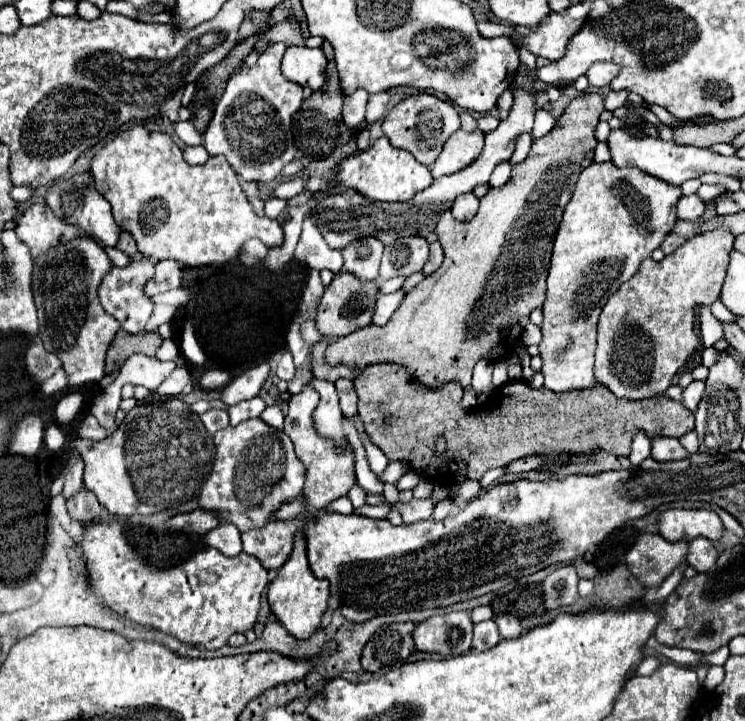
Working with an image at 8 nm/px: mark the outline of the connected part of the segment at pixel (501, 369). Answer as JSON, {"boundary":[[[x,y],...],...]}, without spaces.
{"boundary":[[[498,362],[494,364],[492,380],[496,387],[501,387],[502,385],[505,385],[509,381],[507,367],[505,364],[501,364]]]}

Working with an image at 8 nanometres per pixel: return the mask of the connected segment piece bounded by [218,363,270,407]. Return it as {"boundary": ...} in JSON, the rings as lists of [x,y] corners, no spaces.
{"boundary":[[[258,363],[258,367],[252,367],[250,371],[244,371],[242,375],[234,377],[226,387],[220,389],[220,401],[230,405],[236,405],[240,401],[252,399],[258,395],[260,387],[270,375],[270,365],[268,363]]]}

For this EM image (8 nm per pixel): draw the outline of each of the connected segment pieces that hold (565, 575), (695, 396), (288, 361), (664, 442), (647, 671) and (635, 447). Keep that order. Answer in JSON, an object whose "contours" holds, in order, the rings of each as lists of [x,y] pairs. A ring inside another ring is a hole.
{"contours":[[[[562,565],[550,573],[542,583],[546,611],[552,613],[564,605],[572,605],[578,599],[578,581],[574,565]]],[[[692,381],[686,389],[684,389],[684,407],[690,409],[690,411],[696,411],[700,399],[702,399],[702,393],[704,393],[704,381]]],[[[286,353],[282,359],[280,359],[280,363],[278,363],[278,369],[276,369],[276,375],[280,377],[280,379],[284,379],[284,381],[290,381],[292,377],[294,377],[294,363],[292,363],[292,355],[290,353]]],[[[652,439],[652,459],[666,463],[666,461],[678,461],[678,459],[686,459],[690,457],[690,453],[680,445],[678,439]]],[[[646,657],[640,665],[638,665],[638,669],[634,671],[634,675],[652,675],[656,669],[658,669],[658,659],[656,657]]],[[[638,431],[638,435],[634,437],[634,443],[632,443],[630,461],[634,467],[638,467],[646,457],[650,457],[650,439],[646,435],[642,435],[642,431]]]]}

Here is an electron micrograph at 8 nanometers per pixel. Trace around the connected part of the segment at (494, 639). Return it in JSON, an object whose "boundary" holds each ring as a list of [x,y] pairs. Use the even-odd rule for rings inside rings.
{"boundary":[[[494,619],[474,625],[474,641],[472,641],[472,645],[474,645],[476,651],[488,651],[494,645],[498,645],[500,639],[502,637],[498,633],[498,627],[496,627]]]}

